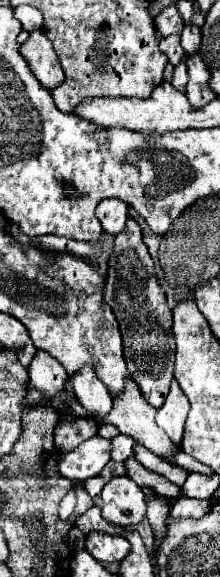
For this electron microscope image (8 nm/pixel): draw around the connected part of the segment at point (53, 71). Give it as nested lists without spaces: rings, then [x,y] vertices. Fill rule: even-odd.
[[[31,32],[29,40],[21,46],[21,52],[47,90],[55,90],[59,84],[63,84],[65,74],[61,72],[61,64],[51,40],[43,32]]]

